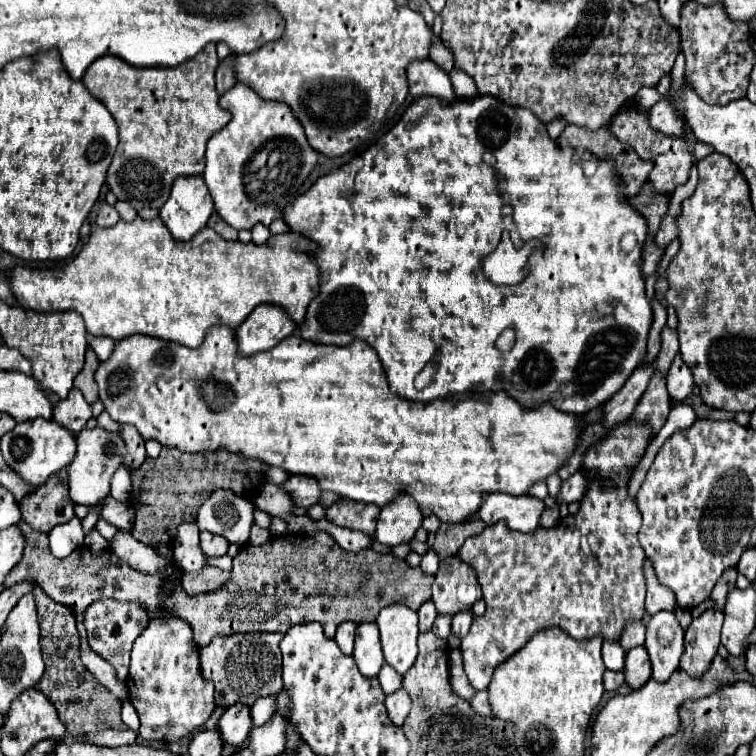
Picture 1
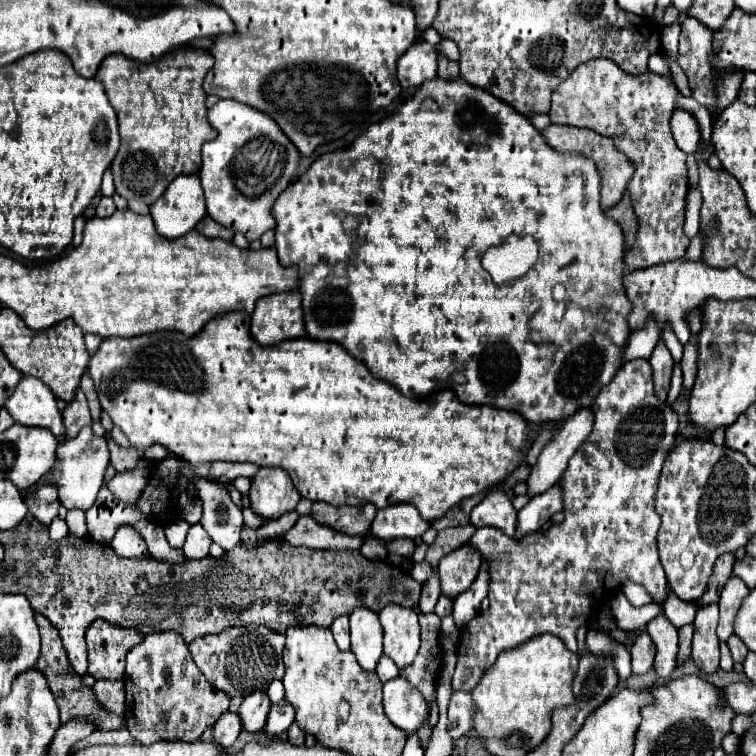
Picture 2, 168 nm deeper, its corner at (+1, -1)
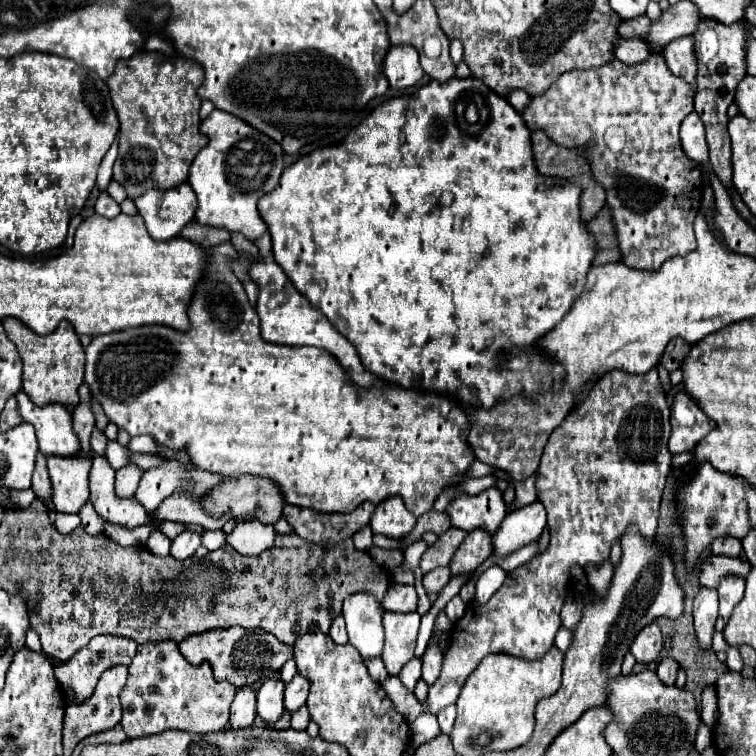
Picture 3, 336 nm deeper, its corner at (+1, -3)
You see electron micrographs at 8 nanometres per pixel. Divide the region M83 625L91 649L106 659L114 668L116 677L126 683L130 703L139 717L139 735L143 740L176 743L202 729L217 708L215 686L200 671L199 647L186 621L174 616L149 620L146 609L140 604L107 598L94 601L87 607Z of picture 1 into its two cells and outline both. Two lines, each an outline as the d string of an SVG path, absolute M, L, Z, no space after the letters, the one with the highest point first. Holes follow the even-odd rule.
M107 598L92 602L87 607L83 625L86 630L88 644L114 668L116 677L125 682L128 678L131 651L140 633L148 627L149 619L146 609L135 602L118 602Z
M174 616L152 618L140 633L131 651L128 678L125 678L129 700L139 717L139 735L146 741L176 743L187 735L201 730L217 708L213 681L204 678L200 671L199 647L194 642L193 631L186 621Z

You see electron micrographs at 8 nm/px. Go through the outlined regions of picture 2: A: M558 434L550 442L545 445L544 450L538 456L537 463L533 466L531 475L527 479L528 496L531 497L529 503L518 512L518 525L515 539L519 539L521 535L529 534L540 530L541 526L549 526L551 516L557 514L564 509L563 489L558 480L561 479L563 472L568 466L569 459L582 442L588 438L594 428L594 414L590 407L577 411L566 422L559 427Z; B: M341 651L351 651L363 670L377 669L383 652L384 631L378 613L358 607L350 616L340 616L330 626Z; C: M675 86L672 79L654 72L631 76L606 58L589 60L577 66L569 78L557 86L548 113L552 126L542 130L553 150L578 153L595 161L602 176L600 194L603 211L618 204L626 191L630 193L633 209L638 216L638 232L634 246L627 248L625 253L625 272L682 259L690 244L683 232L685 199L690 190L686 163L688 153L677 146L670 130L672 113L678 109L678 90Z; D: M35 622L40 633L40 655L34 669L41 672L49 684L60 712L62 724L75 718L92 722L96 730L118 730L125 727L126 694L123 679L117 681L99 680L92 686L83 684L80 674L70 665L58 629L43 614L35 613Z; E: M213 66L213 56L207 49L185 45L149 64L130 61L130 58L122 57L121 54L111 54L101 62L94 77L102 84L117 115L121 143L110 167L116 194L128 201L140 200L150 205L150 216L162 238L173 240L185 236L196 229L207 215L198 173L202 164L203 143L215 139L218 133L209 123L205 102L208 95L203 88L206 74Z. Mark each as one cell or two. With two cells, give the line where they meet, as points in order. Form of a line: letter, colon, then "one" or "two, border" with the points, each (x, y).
A: two, border (557, 483), (544, 491), (531, 497)
B: two, border (348, 617), (349, 634), (350, 650)
C: two, border (552, 124), (584, 127), (608, 136), (613, 145), (634, 166), (627, 182), (628, 190)
D: two, border (92, 687), (92, 692), (102, 705), (123, 717)
E: two, border (197, 174), (180, 174), (150, 205)

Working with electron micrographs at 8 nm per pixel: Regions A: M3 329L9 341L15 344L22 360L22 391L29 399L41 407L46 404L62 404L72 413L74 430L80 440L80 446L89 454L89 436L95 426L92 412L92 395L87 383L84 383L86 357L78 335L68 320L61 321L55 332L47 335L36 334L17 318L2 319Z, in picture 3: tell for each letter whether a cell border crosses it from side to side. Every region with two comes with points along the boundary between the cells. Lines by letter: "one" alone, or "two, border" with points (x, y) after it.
A: two, border (83, 383), (77, 390), (79, 401), (71, 410)

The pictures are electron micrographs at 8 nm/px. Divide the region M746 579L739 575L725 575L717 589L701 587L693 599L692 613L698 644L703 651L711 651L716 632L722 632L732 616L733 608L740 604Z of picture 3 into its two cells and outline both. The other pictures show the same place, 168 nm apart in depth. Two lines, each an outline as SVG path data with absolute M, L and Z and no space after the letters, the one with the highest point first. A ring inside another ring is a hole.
M725 575L717 587L718 616L715 621L716 632L722 632L732 616L733 608L740 604L746 587L746 579L739 575Z
M701 587L693 599L692 613L698 644L703 651L711 651L718 616L718 593L716 589Z

